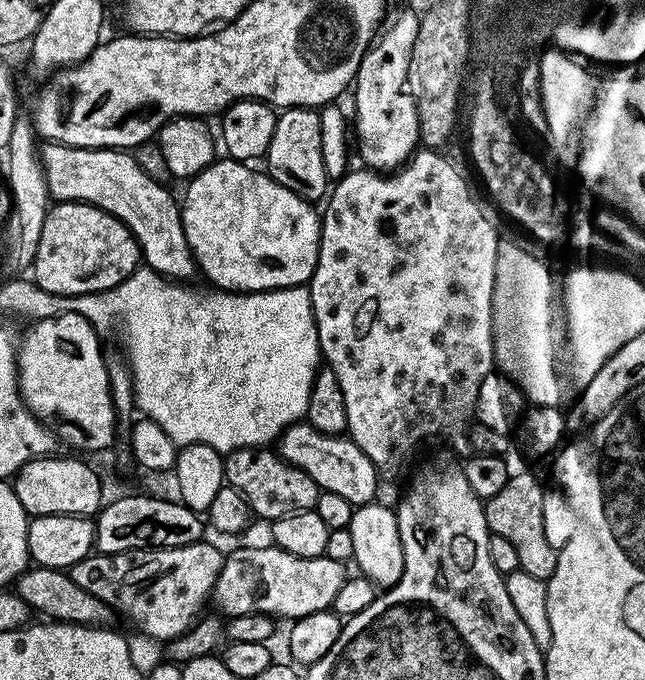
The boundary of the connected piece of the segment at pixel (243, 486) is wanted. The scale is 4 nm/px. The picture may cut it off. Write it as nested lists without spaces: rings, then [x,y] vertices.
[[[268,446],[236,448],[223,457],[223,464],[227,487],[238,490],[238,494],[250,502],[253,517],[260,519],[261,516],[265,522],[286,518],[295,512],[313,511],[322,491],[306,470],[282,459],[279,451]]]

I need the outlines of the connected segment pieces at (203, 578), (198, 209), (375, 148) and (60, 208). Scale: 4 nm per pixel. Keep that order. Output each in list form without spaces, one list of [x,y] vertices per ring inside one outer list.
[[[208,543],[139,548],[109,556],[90,554],[74,565],[70,575],[82,590],[94,594],[94,598],[102,598],[113,613],[120,615],[121,612],[138,631],[159,642],[167,642],[189,630],[205,611],[204,603],[209,603],[225,553]]]
[[[220,158],[187,181],[184,200],[182,196],[184,233],[199,271],[205,272],[220,290],[271,292],[273,288],[307,285],[318,262],[321,213],[294,190],[286,190],[267,171],[255,172],[252,168],[238,160]]]
[[[404,8],[396,17],[387,21],[386,27],[379,33],[378,39],[362,58],[356,71],[354,92],[356,88],[356,120],[354,116],[354,148],[360,151],[364,159],[363,167],[387,174],[412,159],[420,144],[418,130],[418,114],[416,113],[416,97],[413,85],[410,83],[412,71],[412,47],[414,38],[418,38],[420,16]]]
[[[56,202],[51,205],[42,222],[42,234],[31,257],[31,279],[42,290],[55,296],[89,296],[92,292],[105,292],[118,286],[130,273],[141,267],[140,244],[132,231],[122,221],[109,212],[97,208],[95,204],[79,202]]]

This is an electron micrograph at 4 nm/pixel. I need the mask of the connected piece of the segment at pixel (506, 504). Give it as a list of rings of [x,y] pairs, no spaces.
[[[520,472],[509,475],[506,486],[494,494],[484,504],[484,517],[488,523],[489,533],[498,538],[506,538],[506,542],[514,545],[514,551],[518,553],[518,562],[520,563],[519,571],[530,574],[533,578],[547,582],[554,574],[556,569],[557,549],[546,538],[546,526],[544,525],[544,493],[545,485],[540,485],[540,480],[532,472]]]

